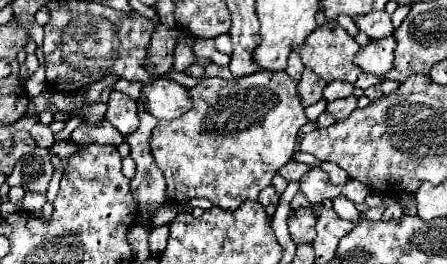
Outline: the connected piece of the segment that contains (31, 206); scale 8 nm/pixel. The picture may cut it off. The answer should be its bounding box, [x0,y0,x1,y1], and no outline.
[22,192,46,215]

